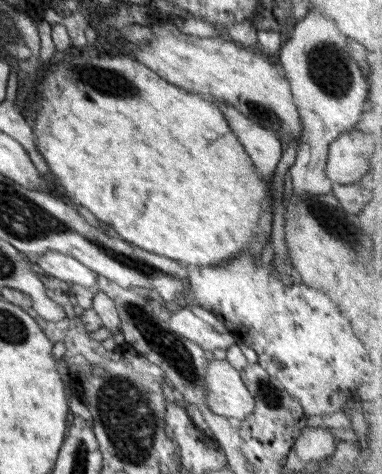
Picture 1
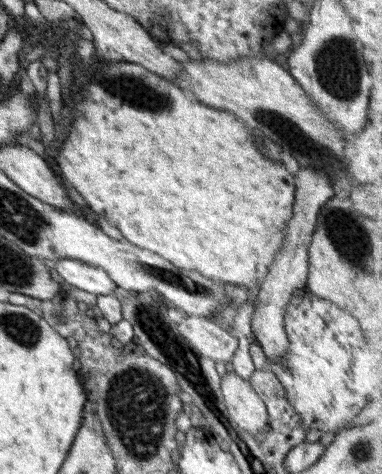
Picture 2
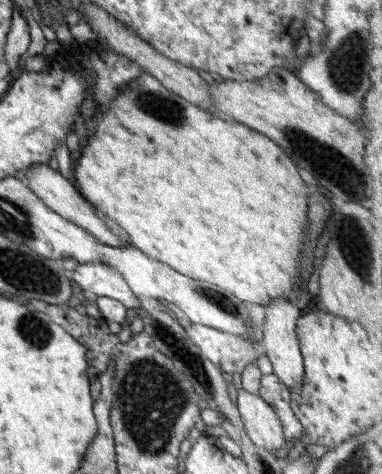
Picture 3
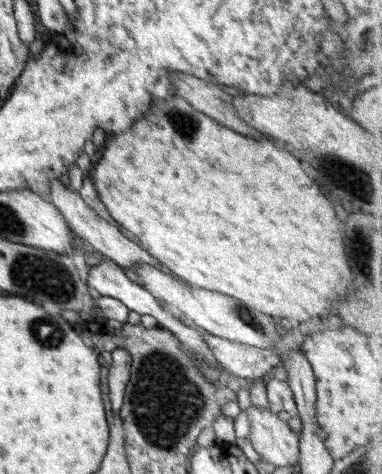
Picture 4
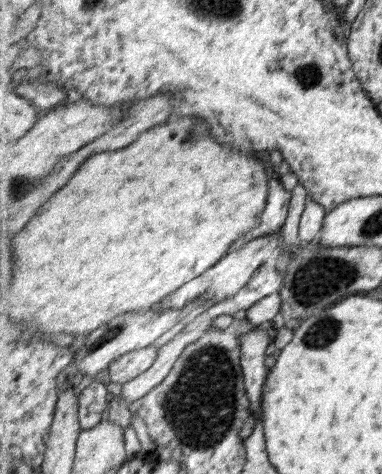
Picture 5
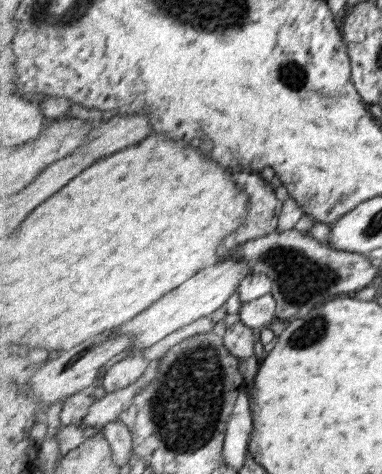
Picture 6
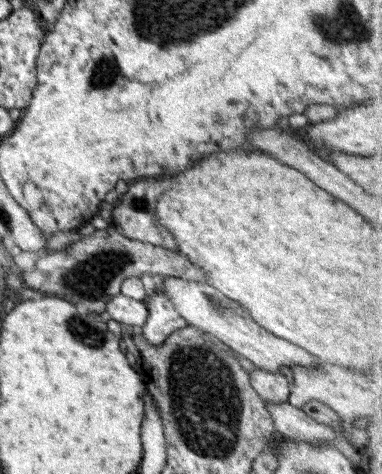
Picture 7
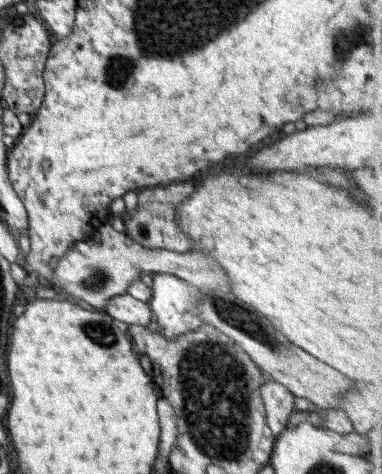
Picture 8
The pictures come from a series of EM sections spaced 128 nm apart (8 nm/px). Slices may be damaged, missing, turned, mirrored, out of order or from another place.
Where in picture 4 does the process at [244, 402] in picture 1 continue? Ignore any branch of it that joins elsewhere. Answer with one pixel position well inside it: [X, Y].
[273, 440]

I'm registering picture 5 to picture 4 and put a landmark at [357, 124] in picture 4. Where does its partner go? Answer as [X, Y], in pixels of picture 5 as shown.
[24, 124]

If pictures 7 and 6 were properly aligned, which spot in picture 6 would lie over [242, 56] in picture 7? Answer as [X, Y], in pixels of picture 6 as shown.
[139, 56]

